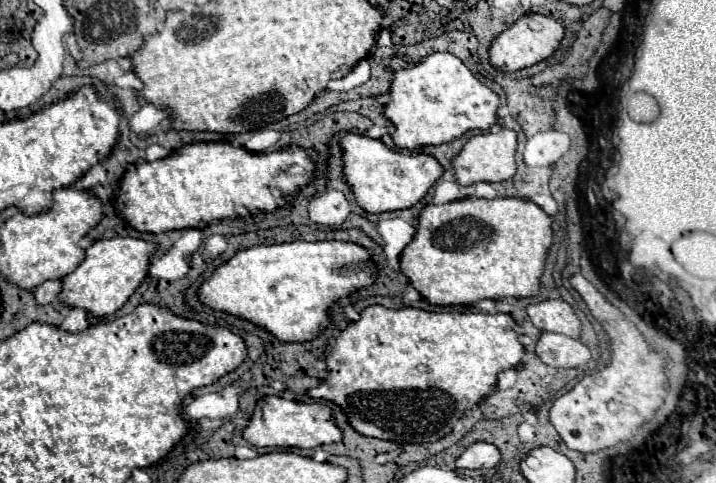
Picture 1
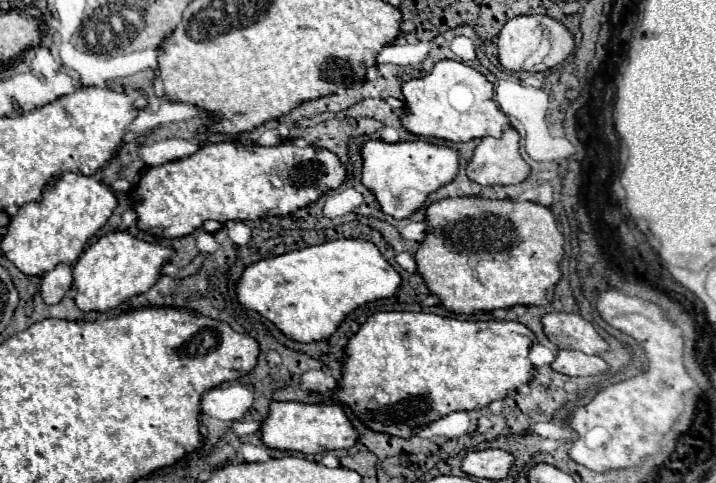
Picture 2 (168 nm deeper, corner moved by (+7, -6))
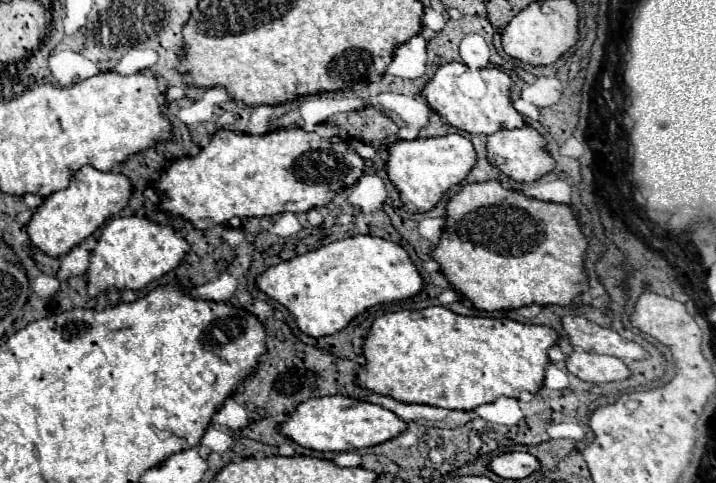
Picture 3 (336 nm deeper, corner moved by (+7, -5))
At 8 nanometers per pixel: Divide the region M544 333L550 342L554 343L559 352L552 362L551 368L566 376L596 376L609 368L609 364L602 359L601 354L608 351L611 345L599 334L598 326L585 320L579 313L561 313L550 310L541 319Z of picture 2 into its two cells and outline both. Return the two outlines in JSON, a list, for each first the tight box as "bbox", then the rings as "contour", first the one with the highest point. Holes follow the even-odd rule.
[{"bbox":[541,310,611,355],"contour":[[[550,310],[541,319],[544,333],[558,349],[578,350],[584,354],[601,355],[611,345],[599,334],[598,326],[579,313]]]},{"bbox":[551,349,609,376],"contour":[[[559,349],[551,368],[566,376],[596,376],[609,368],[601,355],[584,354],[578,350]]]}]

